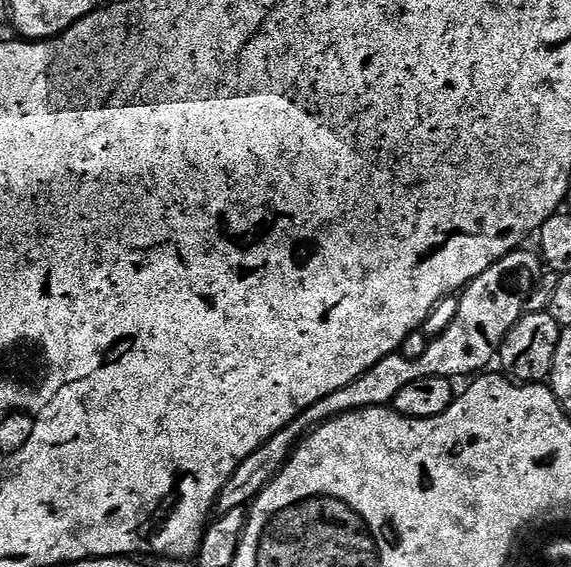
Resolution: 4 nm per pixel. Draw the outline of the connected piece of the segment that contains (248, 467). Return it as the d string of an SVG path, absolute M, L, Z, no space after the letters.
M528 247L518 248L498 259L498 263L482 271L478 279L471 281L462 290L454 323L450 323L446 331L429 340L426 351L422 351L419 359L406 359L399 351L386 355L386 359L378 359L378 363L374 363L370 371L358 375L354 383L346 383L346 387L338 387L338 391L326 395L326 399L318 399L318 403L306 407L289 425L282 427L282 431L270 435L270 439L266 439L266 443L262 443L262 447L258 447L254 455L242 459L238 471L234 471L230 479L226 479L226 487L222 487L220 498L216 500L215 512L222 514L251 506L256 496L280 474L282 467L292 458L293 451L300 446L301 441L322 423L359 409L391 406L398 391L418 379L471 378L473 375L483 374L491 366L488 364L497 360L500 344L504 342L514 323L518 323L518 319L524 316L530 291L534 291L545 269L546 266L540 262L539 255L531 253Z

